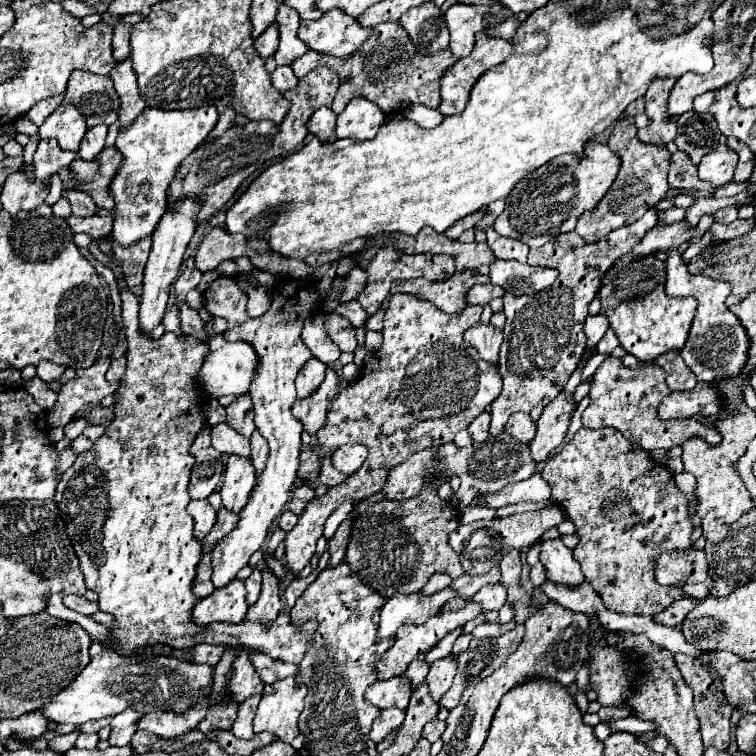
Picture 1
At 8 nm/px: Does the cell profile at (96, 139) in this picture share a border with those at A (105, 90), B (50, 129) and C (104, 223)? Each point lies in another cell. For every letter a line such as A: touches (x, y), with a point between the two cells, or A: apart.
A: touches (98, 125)
B: touches (81, 140)
C: apart

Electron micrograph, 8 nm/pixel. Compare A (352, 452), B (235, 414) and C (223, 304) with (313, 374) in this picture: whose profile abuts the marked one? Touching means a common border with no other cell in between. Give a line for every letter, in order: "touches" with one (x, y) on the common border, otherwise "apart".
A: apart
B: apart
C: touches (296, 377)

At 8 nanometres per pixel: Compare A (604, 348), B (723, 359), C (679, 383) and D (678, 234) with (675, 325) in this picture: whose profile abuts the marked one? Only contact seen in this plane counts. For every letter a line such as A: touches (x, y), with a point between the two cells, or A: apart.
A: touches (615, 334)
B: touches (678, 297)
C: touches (665, 353)
D: touches (643, 256)

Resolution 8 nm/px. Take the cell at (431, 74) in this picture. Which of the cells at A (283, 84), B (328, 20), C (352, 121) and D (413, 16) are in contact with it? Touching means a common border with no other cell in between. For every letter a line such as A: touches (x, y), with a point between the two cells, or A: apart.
A: touches (294, 73)
B: touches (332, 55)
C: touches (370, 100)
D: touches (414, 43)

